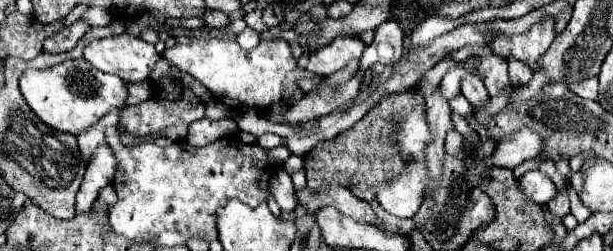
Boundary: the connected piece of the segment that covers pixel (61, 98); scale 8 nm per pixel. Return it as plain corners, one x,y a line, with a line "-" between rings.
70,59
40,71
26,69
20,77
20,91
30,109
40,117
40,121
56,131
74,135
100,121
110,109
122,107
128,97
126,83
120,77
96,71
84,59

